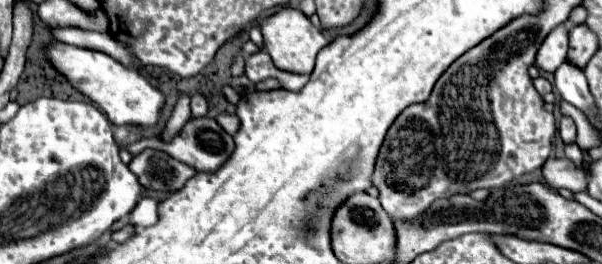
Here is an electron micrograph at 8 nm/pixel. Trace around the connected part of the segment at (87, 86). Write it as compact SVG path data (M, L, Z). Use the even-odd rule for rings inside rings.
M53 43L49 49L49 59L55 69L61 71L73 83L73 87L77 87L81 93L85 93L99 105L99 109L109 117L113 125L137 125L151 129L159 123L159 115L165 105L165 95L149 81L145 81L137 71L127 69L113 57L93 49Z

